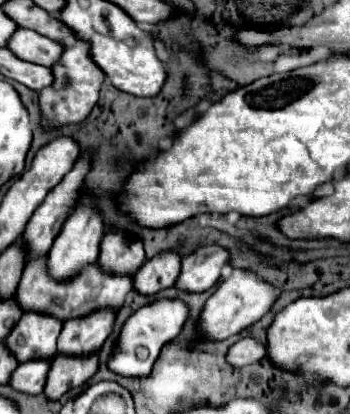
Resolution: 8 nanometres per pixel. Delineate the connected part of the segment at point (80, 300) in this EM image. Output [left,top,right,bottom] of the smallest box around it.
[16,255,134,321]

